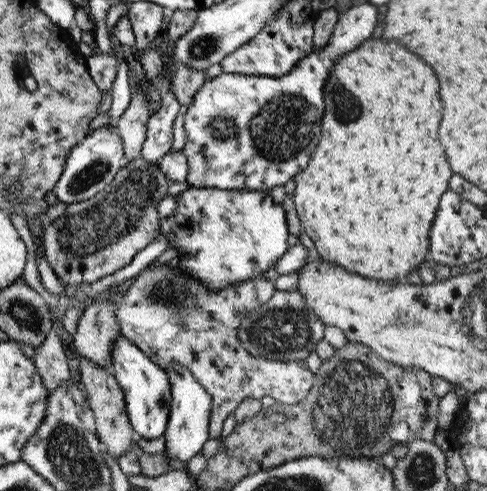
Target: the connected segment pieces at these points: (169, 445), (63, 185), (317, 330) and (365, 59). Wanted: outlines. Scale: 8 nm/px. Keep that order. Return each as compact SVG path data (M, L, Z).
M173 363L165 367L165 374L170 384L169 416L163 437L165 438L165 455L176 466L185 464L189 458L195 456L201 450L203 442L209 439L209 408L211 399L207 391L203 389L197 379L190 372L184 372L181 363Z
M102 127L87 134L73 149L64 161L61 174L52 190L59 202L66 205L89 200L106 184L111 182L115 172L124 166L126 161L122 152L122 141L115 127Z
M275 291L273 296L253 310L237 326L236 335L241 346L251 356L269 361L304 360L314 352L315 344L323 338L324 324L305 305L299 291Z
M365 38L361 46L355 50L341 54L337 62L333 62L331 75L324 87L325 111L321 118L321 133L323 138L311 152L307 166L295 174L295 188L292 193L292 201L297 211L297 218L303 228L303 232L309 236L316 252L321 260L331 262L345 269L347 272L355 273L365 278L379 281L400 282L409 272L415 272L415 268L427 260L427 246L429 246L429 228L437 211L439 198L447 190L447 180L451 176L451 168L445 162L443 148L437 140L437 126L441 120L441 104L437 94L437 80L435 74L425 66L417 56L413 56L403 46L397 46L397 42L385 42L381 38Z

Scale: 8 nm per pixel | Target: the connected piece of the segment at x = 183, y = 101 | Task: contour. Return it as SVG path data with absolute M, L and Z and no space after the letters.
M175 64L168 78L170 83L168 90L179 106L189 107L194 95L204 84L205 78L203 70L191 70L191 68L185 68L183 64Z

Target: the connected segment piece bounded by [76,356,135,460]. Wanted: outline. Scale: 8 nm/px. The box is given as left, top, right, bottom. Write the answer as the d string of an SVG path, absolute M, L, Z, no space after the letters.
M81 356L76 358L79 360L79 376L83 385L83 394L87 399L89 409L93 412L96 436L103 444L103 449L117 460L119 456L125 454L125 451L130 450L131 439L135 434L128 421L127 411L125 411L123 391L117 385L109 368L97 367L97 364L92 364Z

